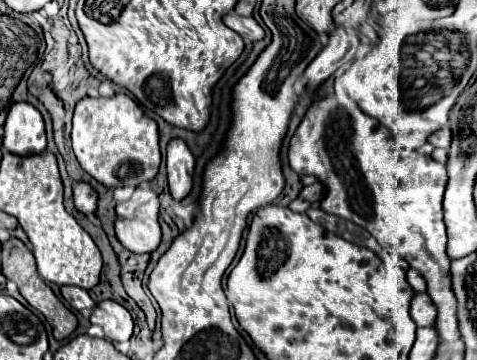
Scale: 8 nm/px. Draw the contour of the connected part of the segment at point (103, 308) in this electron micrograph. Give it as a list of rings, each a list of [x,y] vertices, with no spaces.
[[[103,300],[97,304],[91,312],[91,324],[97,324],[103,328],[105,338],[109,342],[123,342],[131,338],[133,332],[133,320],[127,308],[113,300]]]

